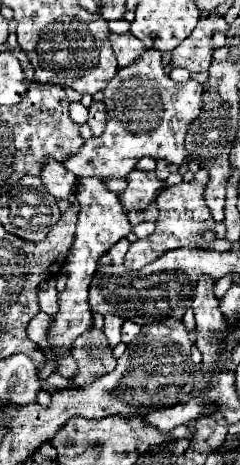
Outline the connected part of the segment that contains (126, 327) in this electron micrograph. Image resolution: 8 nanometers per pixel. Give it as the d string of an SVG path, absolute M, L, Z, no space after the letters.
M124 321L124 325L122 325L122 341L124 343L130 343L138 333L140 333L140 325L136 325L134 321Z

